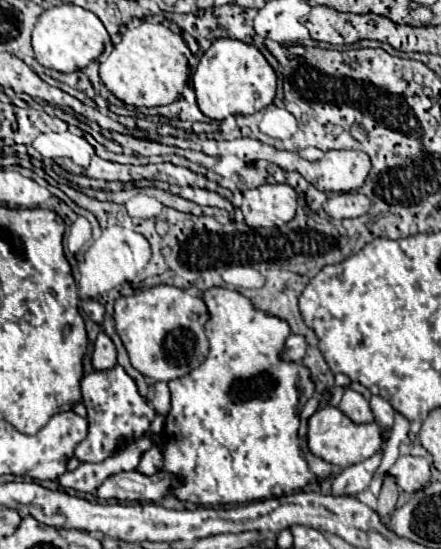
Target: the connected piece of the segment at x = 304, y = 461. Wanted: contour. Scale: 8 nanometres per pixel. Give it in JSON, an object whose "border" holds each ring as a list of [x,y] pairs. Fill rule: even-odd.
{"border":[[[213,286],[203,292],[203,300],[209,310],[205,322],[209,352],[199,368],[169,382],[171,412],[165,418],[161,436],[163,472],[171,474],[175,482],[171,494],[181,502],[189,500],[197,506],[247,504],[271,496],[285,496],[317,480],[327,480],[333,474],[333,466],[319,460],[307,448],[307,440],[299,436],[299,404],[303,398],[299,372],[309,372],[309,368],[303,362],[297,364],[281,358],[285,340],[291,334],[287,320],[257,310],[241,292],[227,288]]]}

